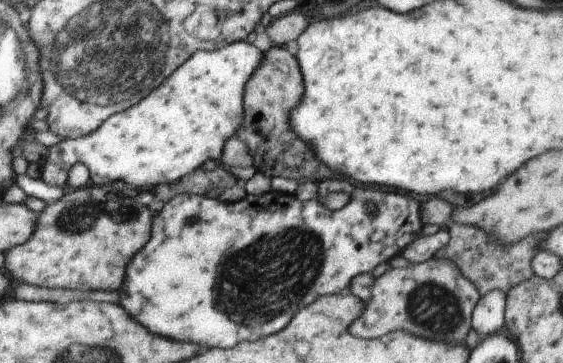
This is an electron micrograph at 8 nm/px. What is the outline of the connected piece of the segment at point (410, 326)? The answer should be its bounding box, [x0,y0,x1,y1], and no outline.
[349,257,479,344]

